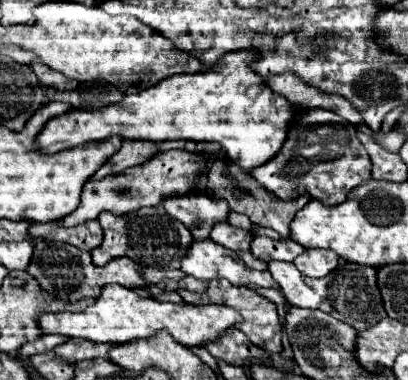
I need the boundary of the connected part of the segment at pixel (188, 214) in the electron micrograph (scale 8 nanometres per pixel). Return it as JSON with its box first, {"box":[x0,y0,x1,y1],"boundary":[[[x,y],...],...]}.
{"box":[163,194,229,240],"boundary":[[[189,194],[189,196],[173,196],[163,200],[167,214],[181,220],[193,240],[209,238],[213,226],[217,222],[227,222],[229,206],[225,200],[209,198],[207,194]]]}

